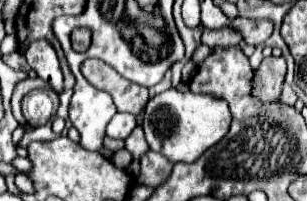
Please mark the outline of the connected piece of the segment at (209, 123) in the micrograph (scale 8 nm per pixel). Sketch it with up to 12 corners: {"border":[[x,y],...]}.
{"border":[[175,87],[149,99],[151,151],[193,163],[231,125],[223,99]]}

